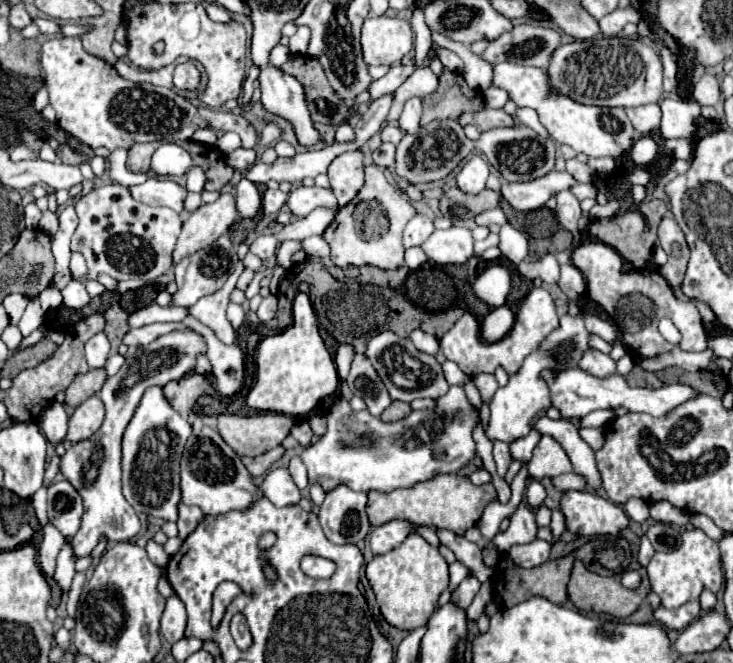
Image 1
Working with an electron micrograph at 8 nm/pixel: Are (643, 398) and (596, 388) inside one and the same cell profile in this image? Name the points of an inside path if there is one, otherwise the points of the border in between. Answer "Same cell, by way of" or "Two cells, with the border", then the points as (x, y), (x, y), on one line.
Same cell, by way of (598, 390)

